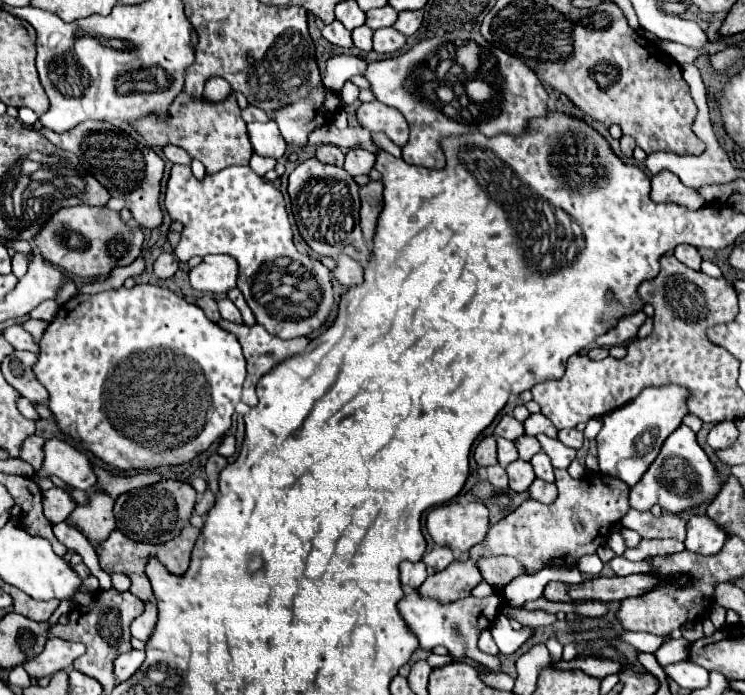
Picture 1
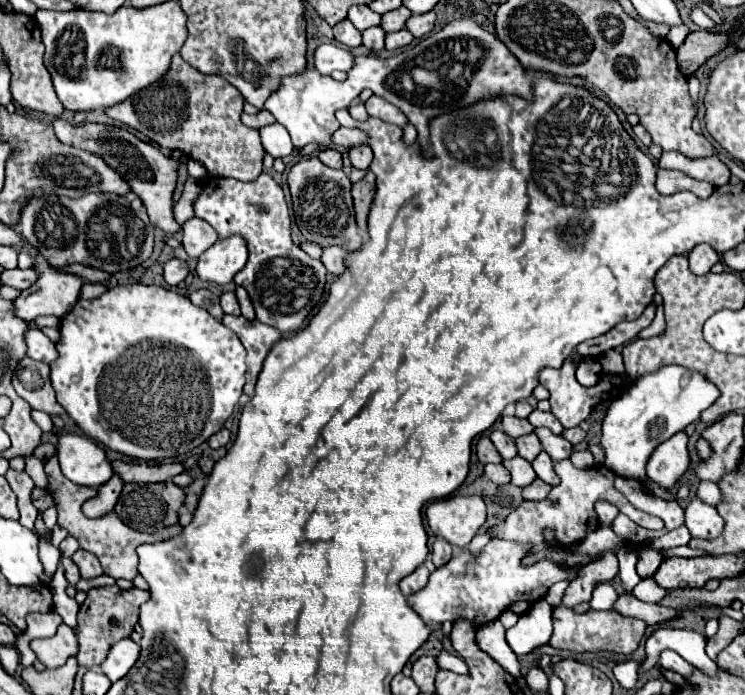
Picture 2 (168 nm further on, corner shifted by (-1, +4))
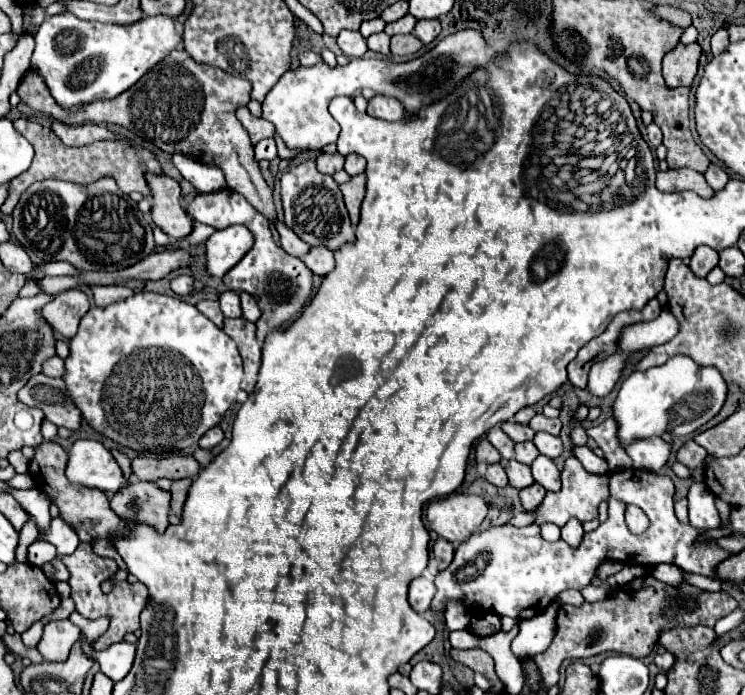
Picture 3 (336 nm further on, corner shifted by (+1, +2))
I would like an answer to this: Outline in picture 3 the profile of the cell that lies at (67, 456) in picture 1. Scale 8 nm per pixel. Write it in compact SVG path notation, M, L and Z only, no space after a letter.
M78 439L68 451L66 477L70 483L116 493L128 481L122 477L112 453L98 441Z

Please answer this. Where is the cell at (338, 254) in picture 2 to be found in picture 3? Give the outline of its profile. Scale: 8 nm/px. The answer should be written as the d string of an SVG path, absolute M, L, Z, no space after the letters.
M312 247L300 259L314 271L314 275L324 277L334 269L334 253L330 249L326 249L326 247Z

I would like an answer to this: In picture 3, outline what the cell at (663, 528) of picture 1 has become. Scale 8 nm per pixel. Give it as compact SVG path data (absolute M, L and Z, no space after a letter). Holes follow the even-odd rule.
M620 469L610 475L610 513L604 523L592 533L584 533L584 539L578 549L570 549L562 539L556 543L548 543L540 537L540 527L538 525L528 525L528 527L512 527L512 525L500 525L500 527L490 527L486 531L470 535L468 541L464 541L454 555L454 561L450 563L448 569L440 571L434 579L436 583L436 595L432 599L430 611L432 613L442 613L446 609L446 603L456 599L462 601L468 609L480 609L480 611L494 611L498 615L508 615L514 619L528 619L536 615L536 611L544 611L548 603L552 603L562 591L566 589L584 589L590 585L598 565L606 559L630 563L632 557L636 555L636 563L642 567L648 565L658 565L658 563L674 563L680 569L688 573L698 573L706 577L714 577L714 569L724 557L728 557L726 551L718 549L714 541L704 541L700 545L694 545L696 537L700 531L696 531L690 525L680 525L676 515L674 515L674 483L668 477L662 477L658 473L650 471L636 471L636 469ZM628 503L638 505L648 517L650 517L650 527L642 535L630 533L626 521L624 521L624 509Z

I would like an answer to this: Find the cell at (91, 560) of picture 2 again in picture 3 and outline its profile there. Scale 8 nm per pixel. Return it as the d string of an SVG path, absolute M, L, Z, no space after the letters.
M80 543L78 549L72 555L62 557L62 561L66 563L66 567L70 571L70 581L68 581L70 587L72 587L70 597L76 603L76 611L80 615L84 615L86 619L98 619L98 617L104 617L104 615L112 617L110 629L92 643L92 647L96 651L102 651L102 649L110 647L112 643L122 641L124 635L134 633L140 627L140 613L142 613L142 609L144 609L146 601L148 601L148 589L142 583L132 583L130 585L128 581L118 581L110 593L102 593L102 589L100 589L100 583L104 579L112 577L116 573L116 569L118 569L114 559L96 555L90 543Z

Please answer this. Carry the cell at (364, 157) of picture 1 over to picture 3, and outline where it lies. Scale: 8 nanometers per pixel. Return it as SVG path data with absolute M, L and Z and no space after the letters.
M346 155L346 163L344 163L344 171L348 173L348 175L360 175L360 173L364 173L364 169L366 169L366 159L362 157L362 155Z

